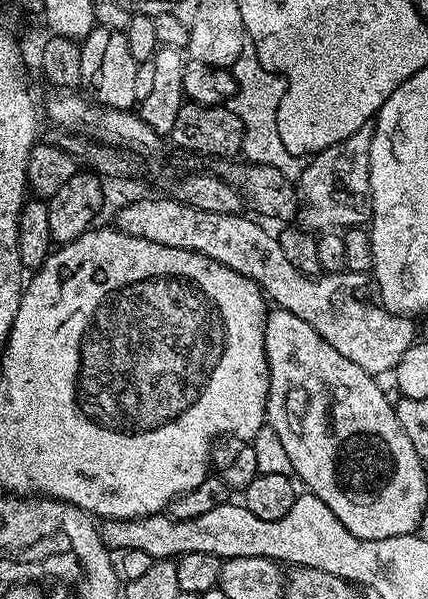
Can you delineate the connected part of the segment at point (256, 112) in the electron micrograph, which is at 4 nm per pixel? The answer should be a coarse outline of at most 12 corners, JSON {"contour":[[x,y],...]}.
{"contour":[[244,46],[234,65],[233,110],[245,125],[242,154],[282,164],[278,132],[285,71]]}

